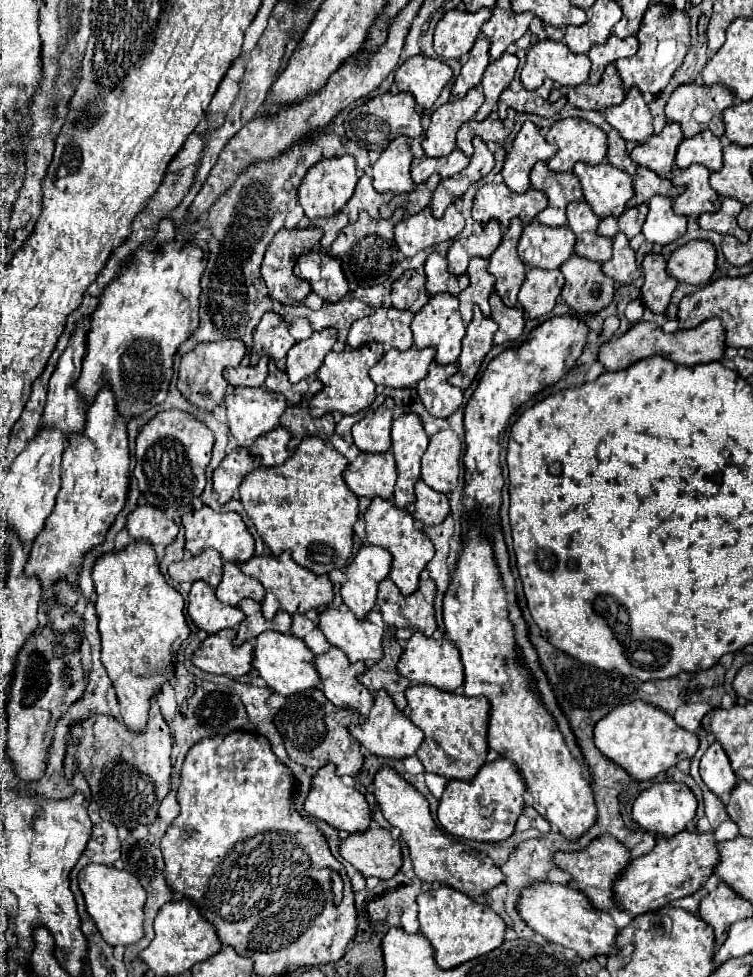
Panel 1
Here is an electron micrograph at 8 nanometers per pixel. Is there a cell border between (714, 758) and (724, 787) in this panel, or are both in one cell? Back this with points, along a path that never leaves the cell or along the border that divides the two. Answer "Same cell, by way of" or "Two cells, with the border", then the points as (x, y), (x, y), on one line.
Same cell, by way of (715, 773)

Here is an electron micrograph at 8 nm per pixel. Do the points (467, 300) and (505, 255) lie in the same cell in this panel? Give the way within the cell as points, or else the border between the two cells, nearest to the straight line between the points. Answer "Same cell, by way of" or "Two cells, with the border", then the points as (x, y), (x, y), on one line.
Two cells, with the border (488, 260), (489, 273), (492, 273), (496, 279), (494, 290)

